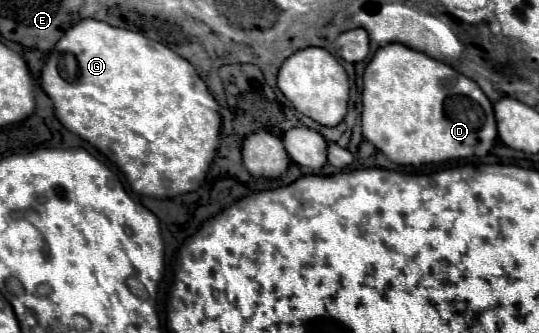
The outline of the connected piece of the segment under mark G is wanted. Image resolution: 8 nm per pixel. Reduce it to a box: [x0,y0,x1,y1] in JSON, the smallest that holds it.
[42,19,222,197]

